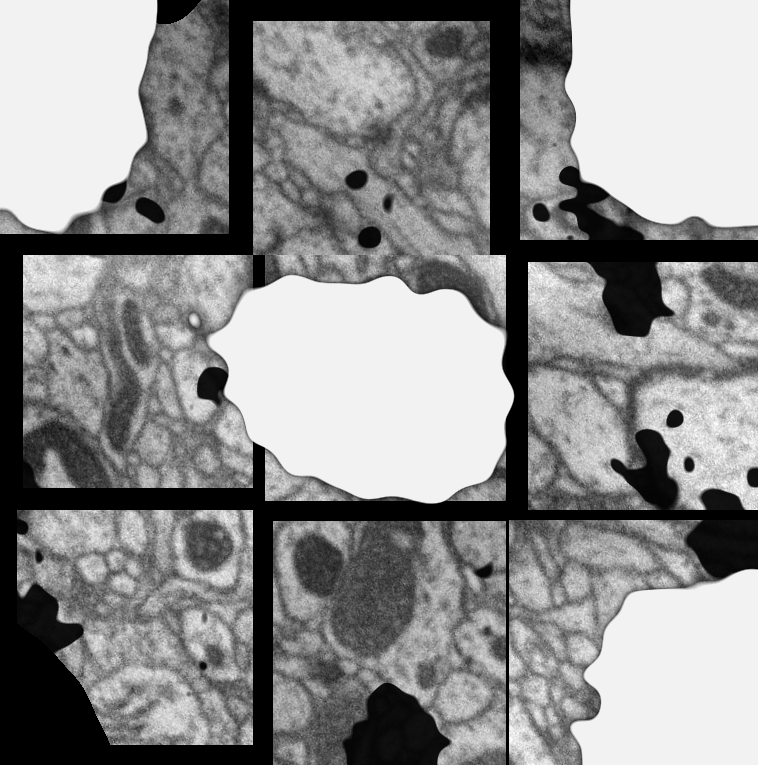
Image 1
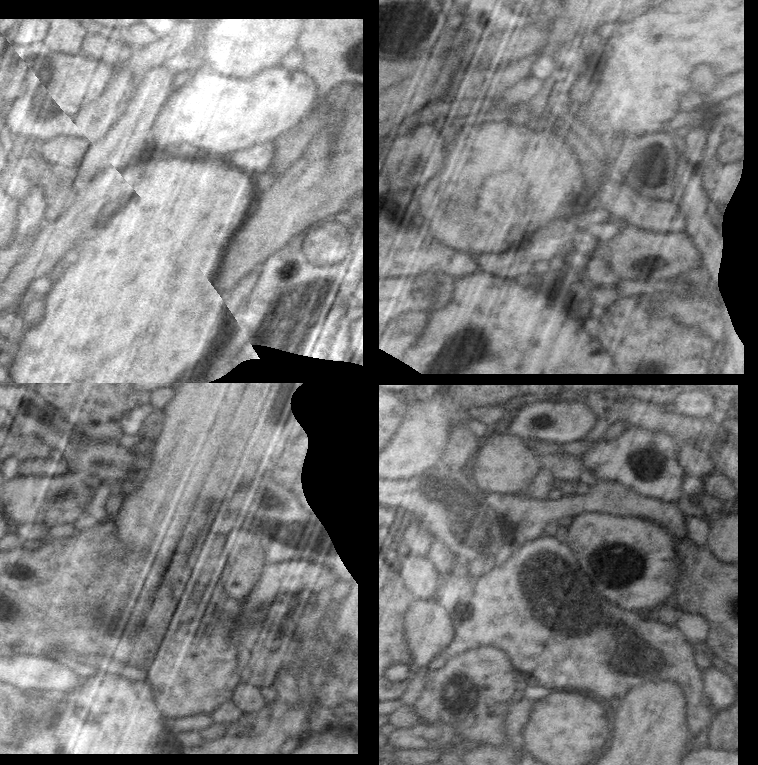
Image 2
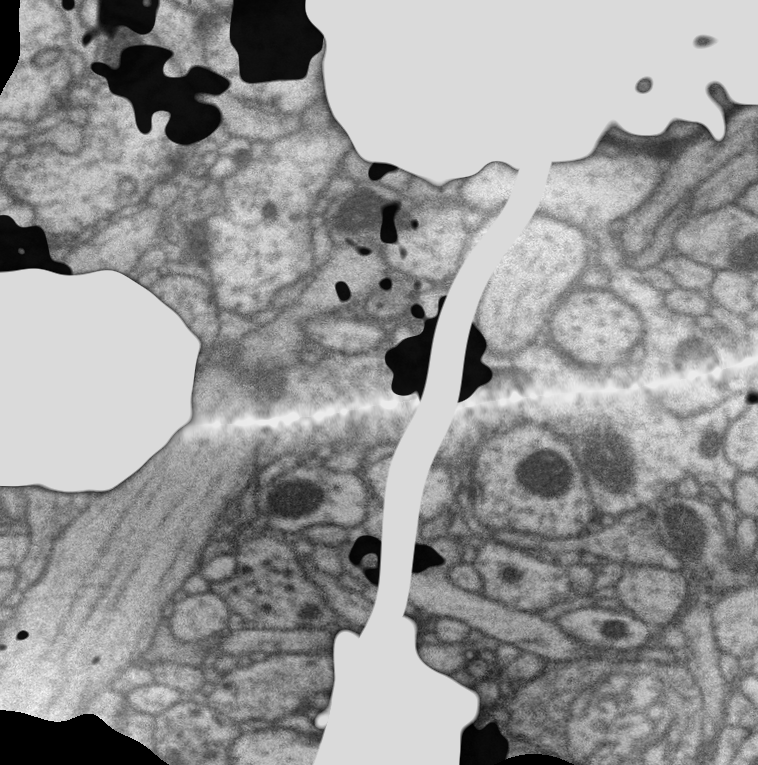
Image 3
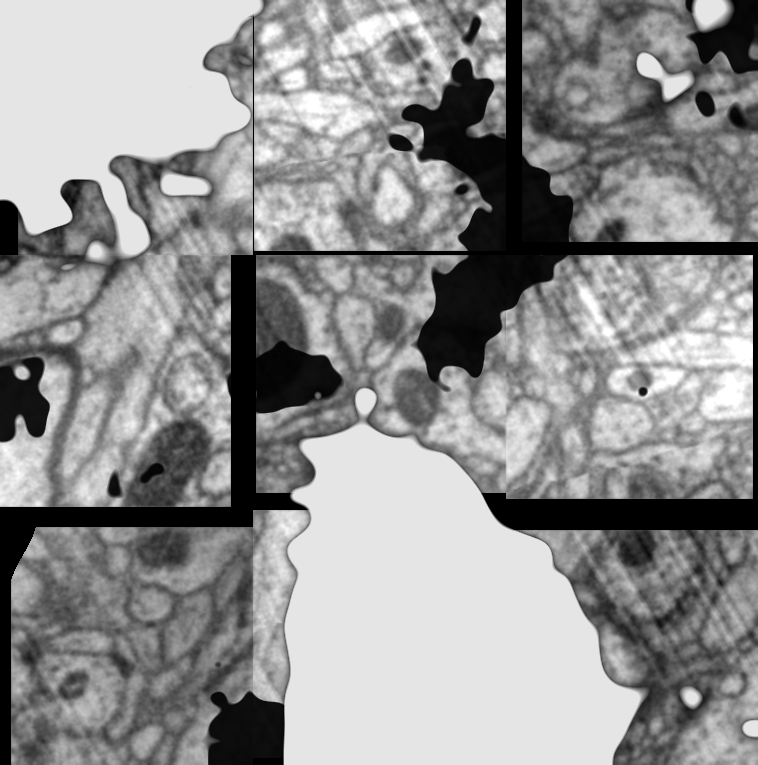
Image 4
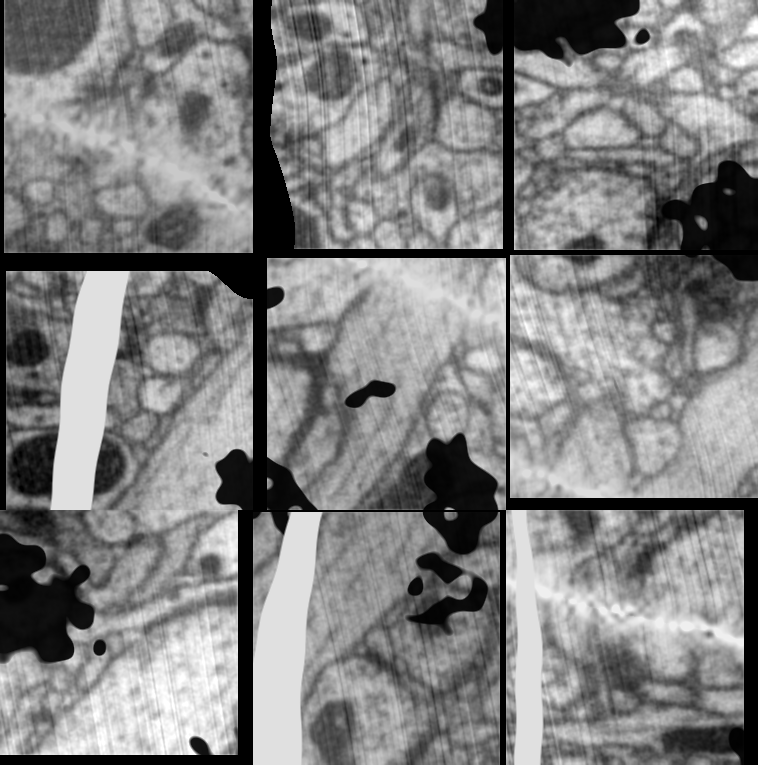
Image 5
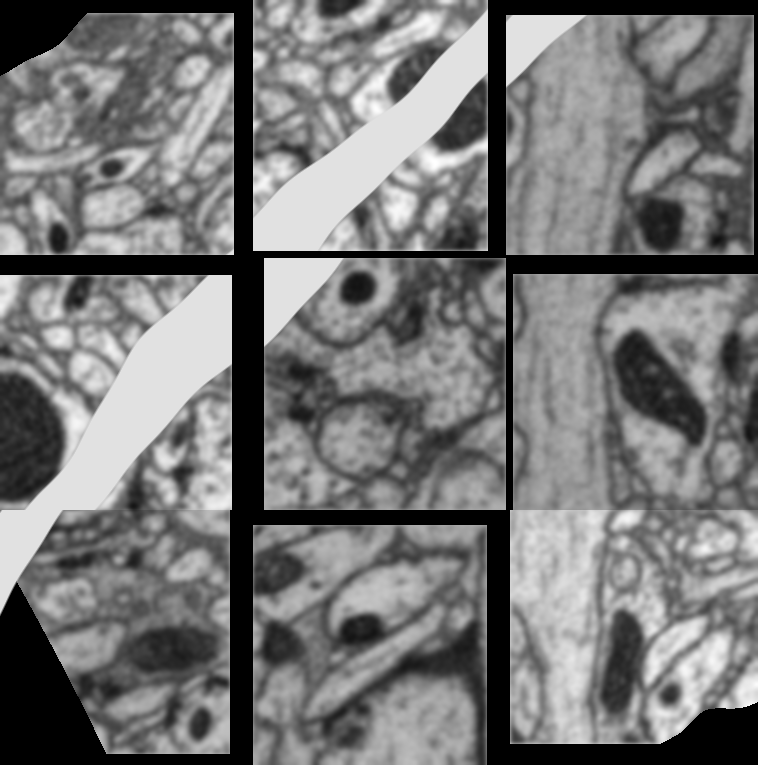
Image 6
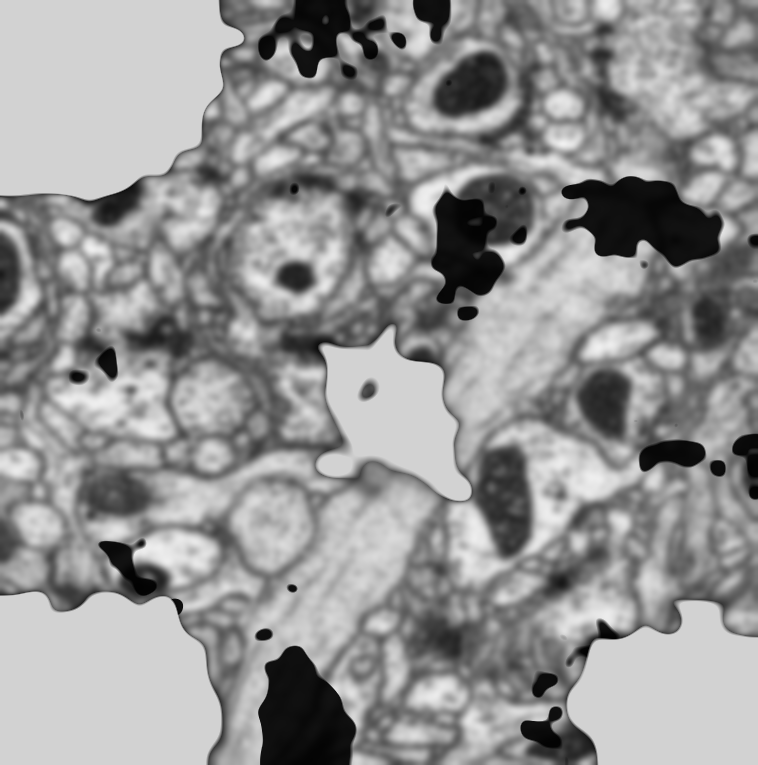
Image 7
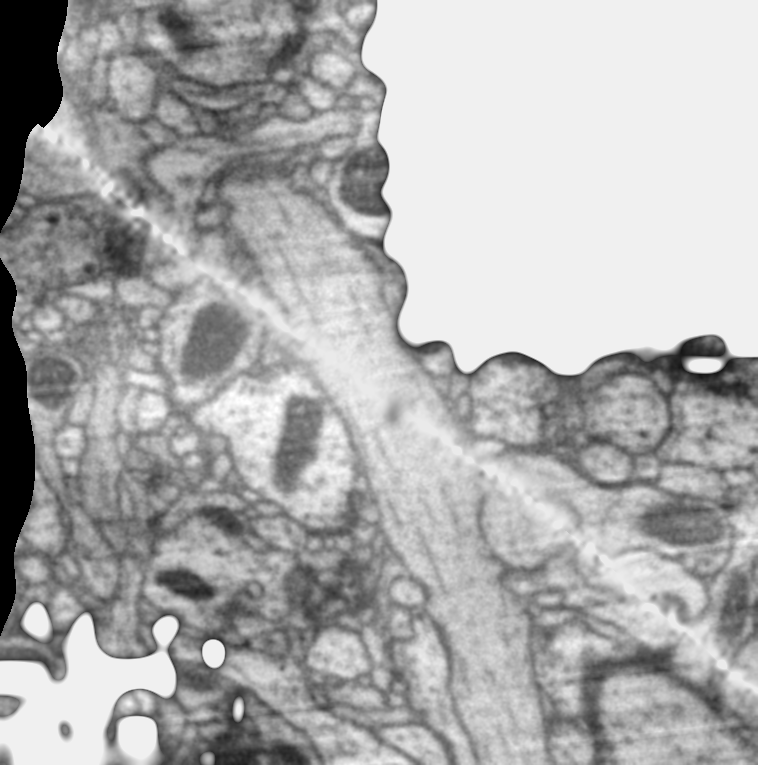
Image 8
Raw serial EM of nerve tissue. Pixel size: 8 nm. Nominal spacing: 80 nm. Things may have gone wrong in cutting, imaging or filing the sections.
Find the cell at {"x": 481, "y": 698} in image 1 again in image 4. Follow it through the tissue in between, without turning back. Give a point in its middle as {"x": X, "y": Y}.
{"x": 355, "y": 319}

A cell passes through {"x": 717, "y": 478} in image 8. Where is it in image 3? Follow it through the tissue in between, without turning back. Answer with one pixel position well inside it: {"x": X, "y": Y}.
{"x": 687, "y": 273}

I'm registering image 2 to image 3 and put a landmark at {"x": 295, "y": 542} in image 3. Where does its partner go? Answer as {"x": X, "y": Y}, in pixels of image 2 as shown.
{"x": 62, "y": 454}

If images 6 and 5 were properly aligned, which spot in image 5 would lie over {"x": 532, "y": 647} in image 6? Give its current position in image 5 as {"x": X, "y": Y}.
{"x": 329, "y": 427}

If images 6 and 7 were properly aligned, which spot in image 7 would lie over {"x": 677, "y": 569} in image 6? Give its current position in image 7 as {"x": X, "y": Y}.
{"x": 407, "y": 697}

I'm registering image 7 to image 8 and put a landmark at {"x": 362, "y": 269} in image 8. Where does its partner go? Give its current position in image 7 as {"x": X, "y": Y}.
{"x": 493, "y": 301}

